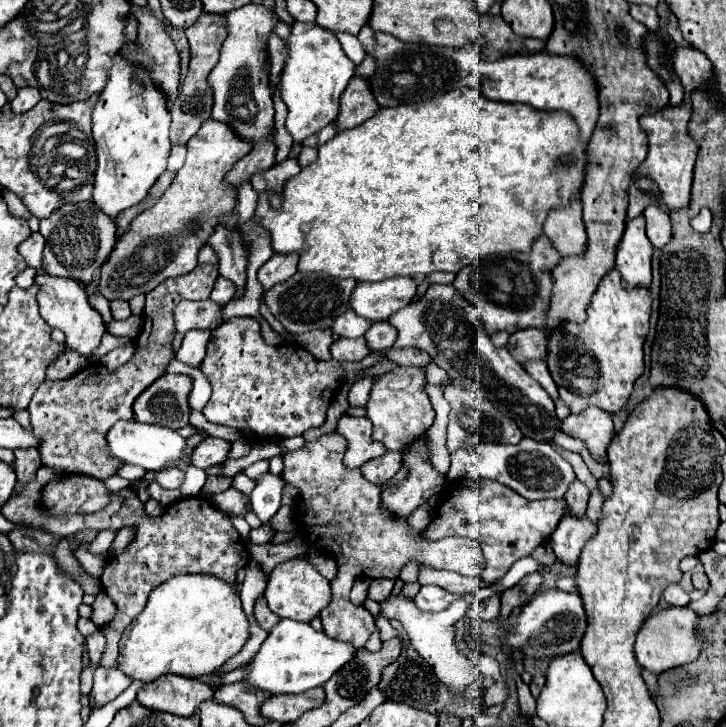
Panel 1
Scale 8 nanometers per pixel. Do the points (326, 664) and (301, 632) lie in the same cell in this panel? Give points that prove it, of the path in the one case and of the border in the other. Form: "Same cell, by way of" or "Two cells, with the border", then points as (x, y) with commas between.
Same cell, by way of (309, 648)

